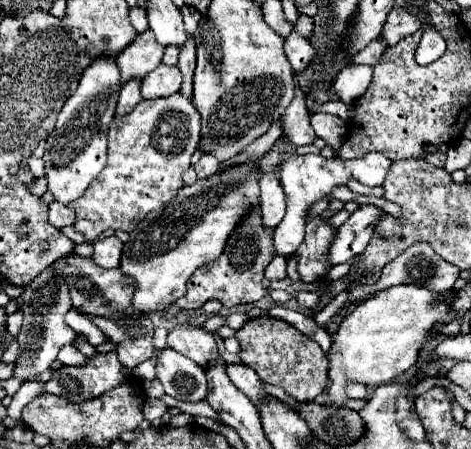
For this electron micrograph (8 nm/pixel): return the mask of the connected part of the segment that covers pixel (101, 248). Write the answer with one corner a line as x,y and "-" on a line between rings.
116,236
107,237
107,239
97,239
93,243
95,251
91,255
91,259
101,265
101,267
119,267
119,253
123,249
123,243

